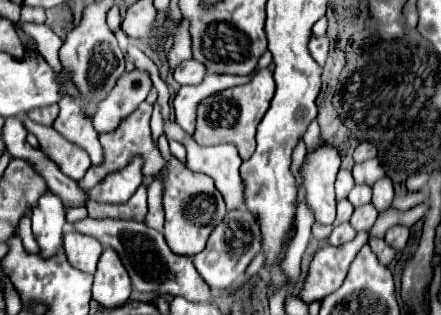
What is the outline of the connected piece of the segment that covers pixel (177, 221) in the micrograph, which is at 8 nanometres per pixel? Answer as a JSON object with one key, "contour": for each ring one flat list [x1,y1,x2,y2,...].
{"contour":[[160,137,158,147,162,151,162,157,170,159,168,175,166,175,166,193,164,193,164,213,166,213,164,237,166,237,168,247,176,251,176,255,192,257,206,247,210,233,226,215,226,205,220,191,216,189,214,181,208,175,190,171,186,165,182,165,170,155,166,137]]}

